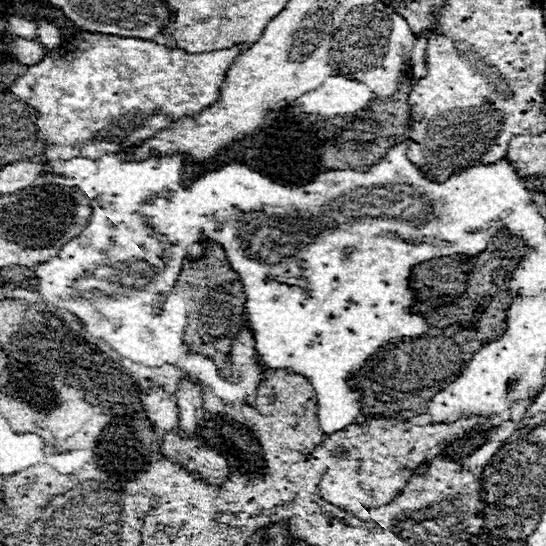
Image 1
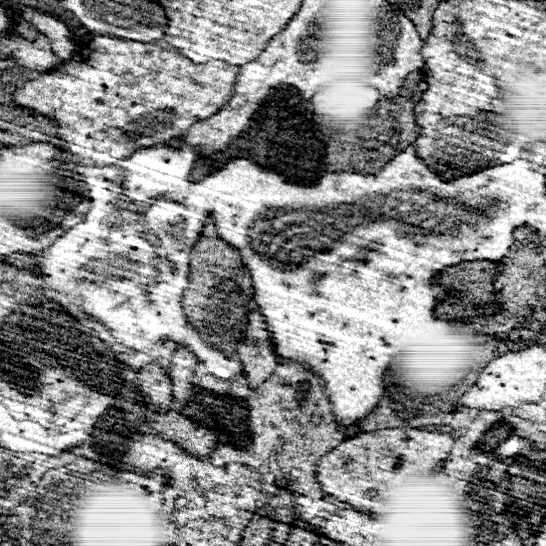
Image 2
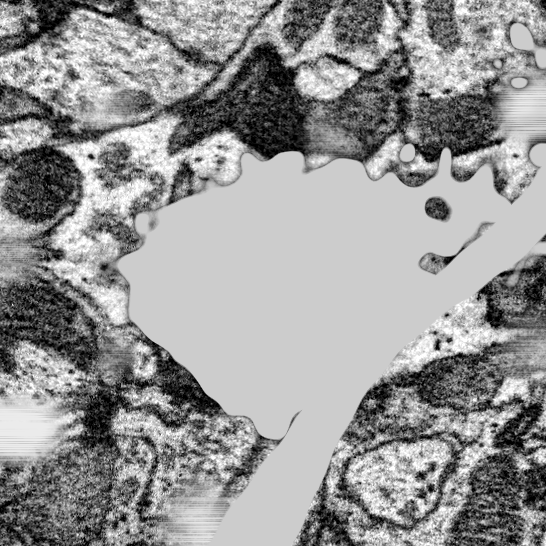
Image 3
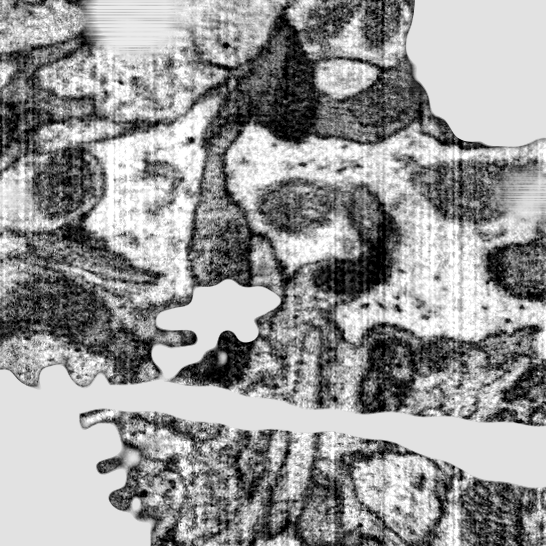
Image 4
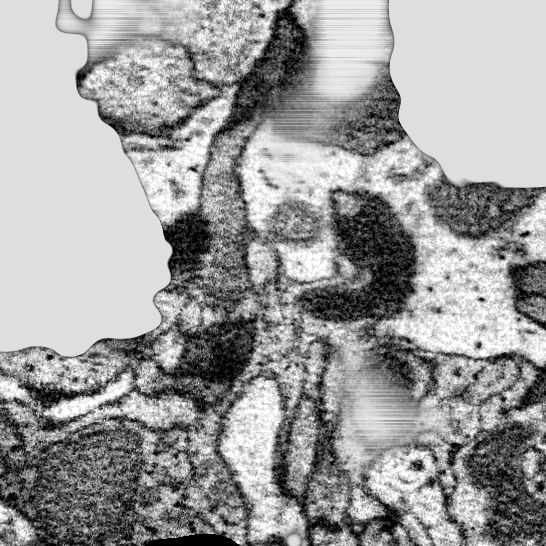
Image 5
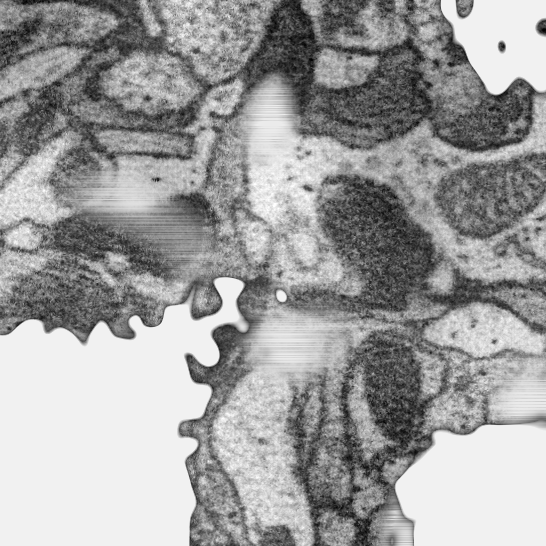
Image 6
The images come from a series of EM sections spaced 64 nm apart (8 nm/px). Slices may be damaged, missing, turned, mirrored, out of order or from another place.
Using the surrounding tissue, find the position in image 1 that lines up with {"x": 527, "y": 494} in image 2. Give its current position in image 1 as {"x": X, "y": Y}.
{"x": 519, "y": 486}

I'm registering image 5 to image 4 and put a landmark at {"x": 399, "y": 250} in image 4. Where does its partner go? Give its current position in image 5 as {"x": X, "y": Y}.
{"x": 399, "y": 273}

